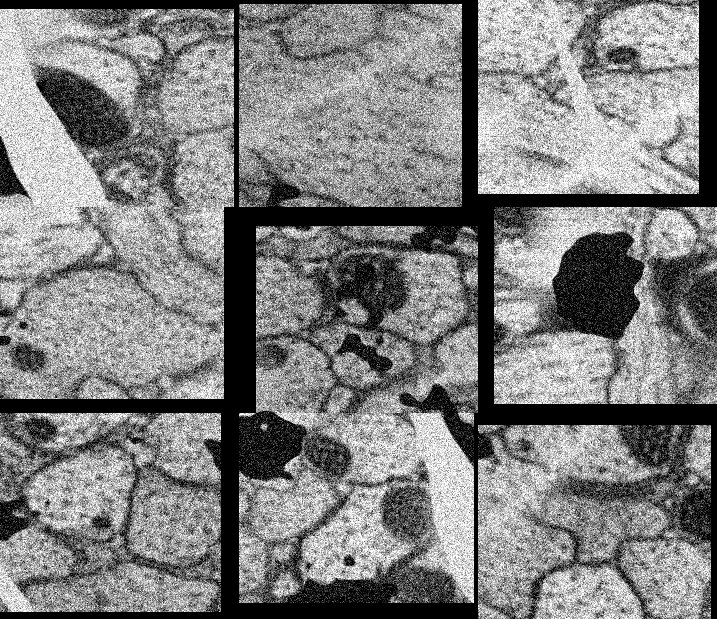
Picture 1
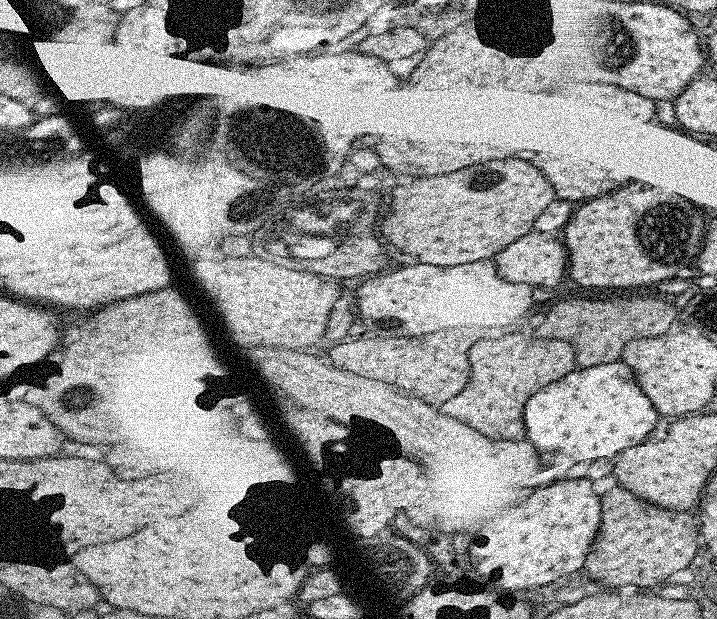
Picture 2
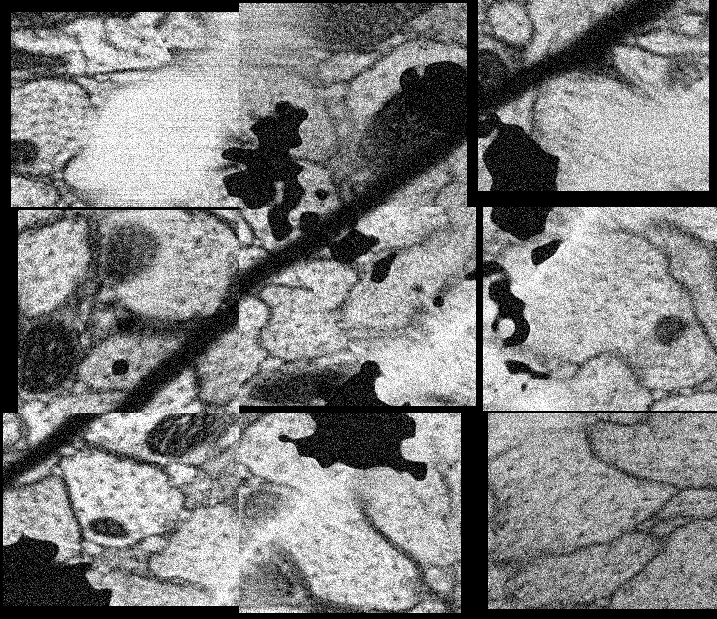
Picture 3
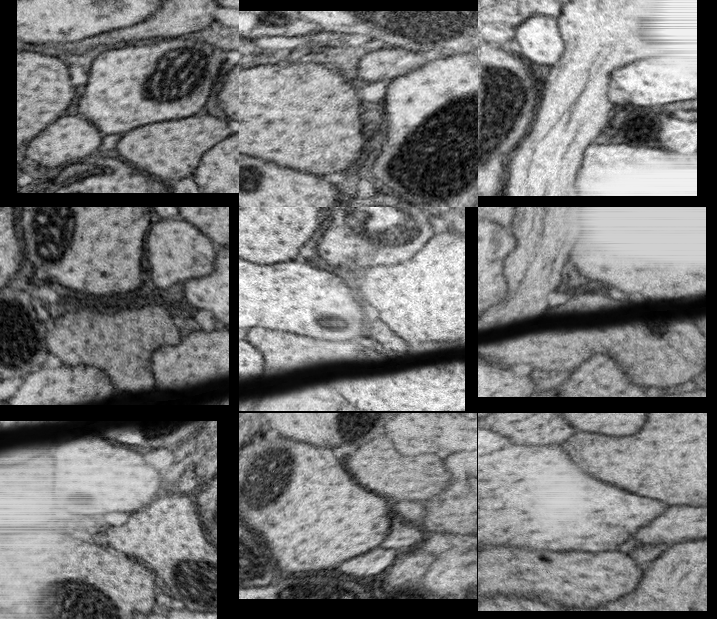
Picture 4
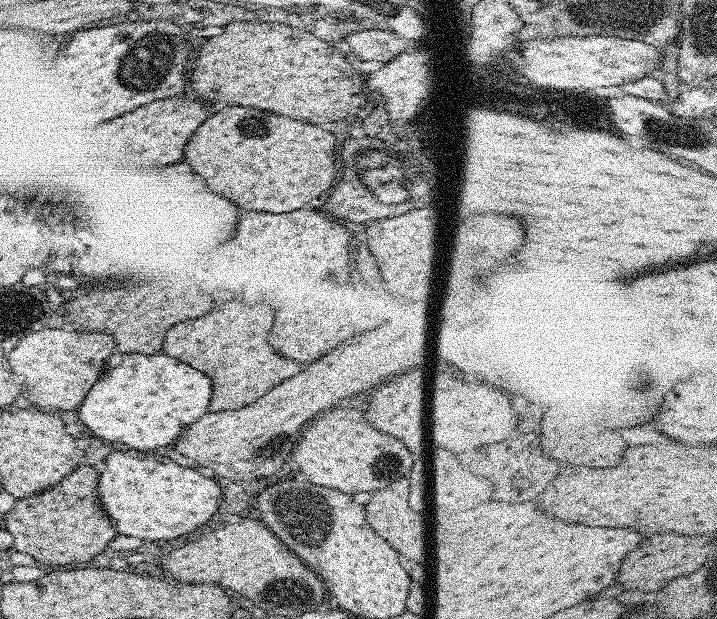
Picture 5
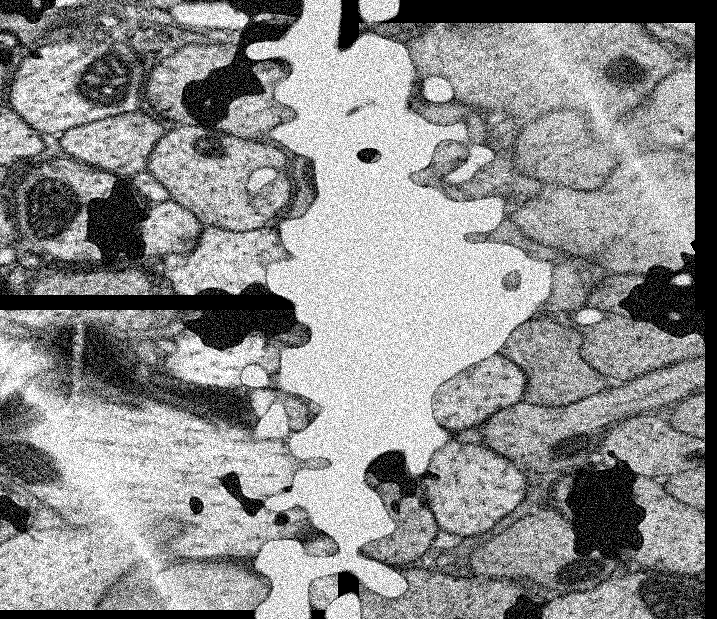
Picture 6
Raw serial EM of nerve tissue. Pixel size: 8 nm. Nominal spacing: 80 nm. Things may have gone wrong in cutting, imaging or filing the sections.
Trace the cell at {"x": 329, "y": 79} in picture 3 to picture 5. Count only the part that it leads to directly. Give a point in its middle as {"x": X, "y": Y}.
{"x": 380, "y": 45}

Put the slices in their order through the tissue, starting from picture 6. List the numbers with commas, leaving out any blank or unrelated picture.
6, 5, 2, 1, 4, 3

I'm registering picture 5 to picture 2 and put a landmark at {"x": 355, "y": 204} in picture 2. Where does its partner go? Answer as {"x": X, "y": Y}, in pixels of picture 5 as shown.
{"x": 366, "y": 151}

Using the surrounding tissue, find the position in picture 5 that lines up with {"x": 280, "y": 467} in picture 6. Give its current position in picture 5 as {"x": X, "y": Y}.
{"x": 632, "y": 181}

